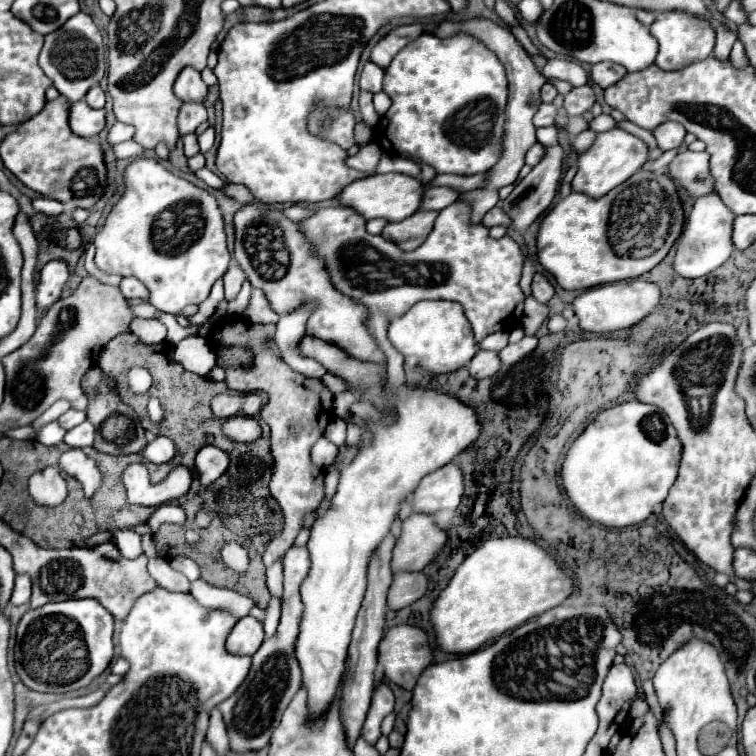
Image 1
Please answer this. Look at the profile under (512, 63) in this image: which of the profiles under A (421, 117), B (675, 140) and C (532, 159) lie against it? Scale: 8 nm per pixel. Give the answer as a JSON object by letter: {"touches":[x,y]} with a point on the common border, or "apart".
{"A":{"touches":[505,75]},"B":"apart","C":{"touches":[527,151]}}

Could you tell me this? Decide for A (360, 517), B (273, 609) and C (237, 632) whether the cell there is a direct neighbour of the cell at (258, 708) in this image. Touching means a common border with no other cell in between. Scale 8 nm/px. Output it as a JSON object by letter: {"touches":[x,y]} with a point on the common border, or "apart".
{"A":{"touches":[301,617]},"B":{"touches":[278,621]},"C":{"touches":[258,647]}}

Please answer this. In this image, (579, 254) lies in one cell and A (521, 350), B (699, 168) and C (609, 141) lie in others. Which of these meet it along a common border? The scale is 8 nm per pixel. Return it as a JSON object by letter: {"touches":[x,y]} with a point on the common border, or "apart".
{"A":"apart","B":{"touches":[672,178]},"C":{"touches":[610,189]}}

